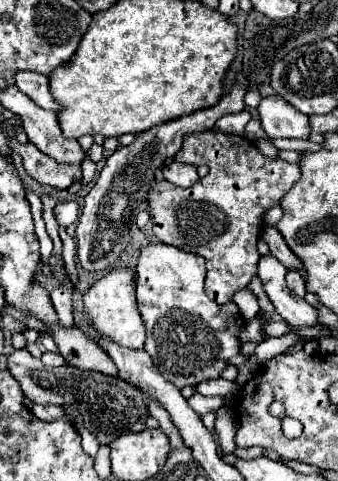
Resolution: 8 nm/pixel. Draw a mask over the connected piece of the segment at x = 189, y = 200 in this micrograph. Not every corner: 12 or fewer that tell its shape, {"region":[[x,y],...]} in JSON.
{"region":[[185,134],[189,188],[151,184],[153,234],[207,260],[231,302],[257,274],[263,214],[301,178],[245,136]]}

